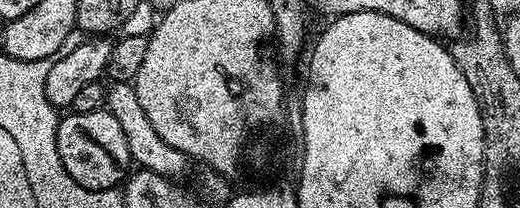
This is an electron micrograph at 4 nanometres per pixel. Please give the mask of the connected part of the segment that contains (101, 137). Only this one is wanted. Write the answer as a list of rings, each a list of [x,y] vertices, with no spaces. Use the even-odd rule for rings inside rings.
[[[106,109],[93,113],[64,114],[57,128],[57,153],[61,157],[61,165],[65,165],[65,173],[69,173],[77,185],[94,191],[118,188],[133,167],[129,141],[125,141],[125,133],[117,117]]]

